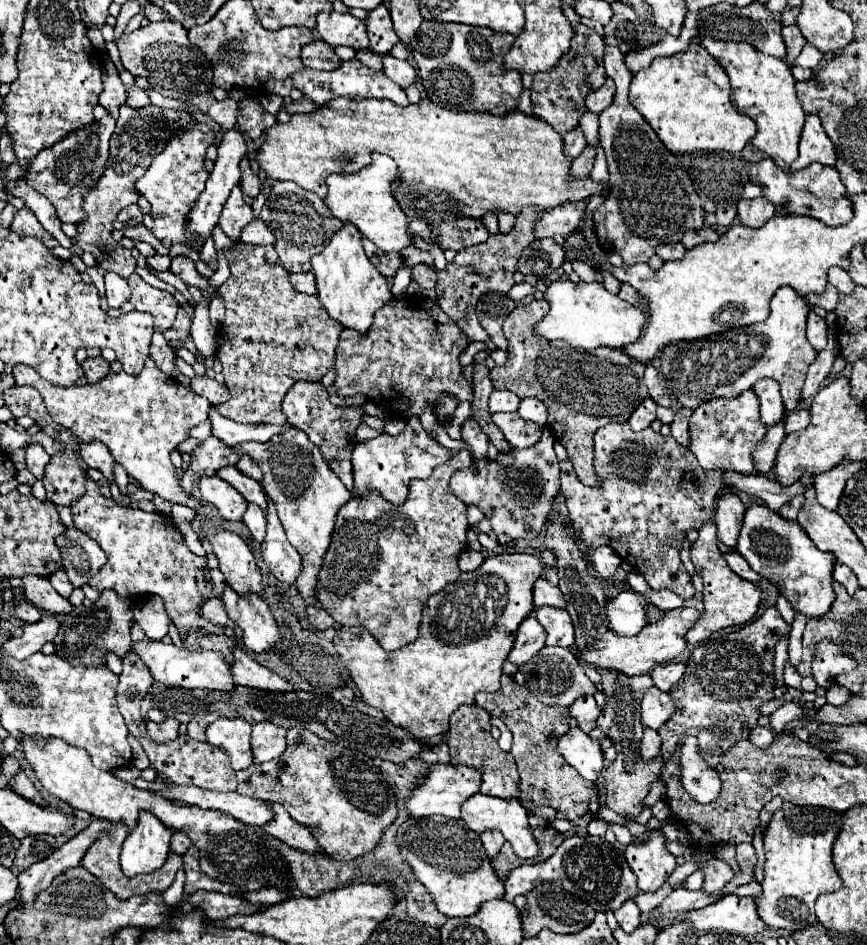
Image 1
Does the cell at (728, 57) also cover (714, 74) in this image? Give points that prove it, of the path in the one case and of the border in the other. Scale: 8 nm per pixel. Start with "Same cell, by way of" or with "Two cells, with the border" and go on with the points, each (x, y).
Two cells, with the border (698, 38), (700, 44), (725, 68), (731, 82), (732, 102), (736, 106), (737, 111), (749, 117)

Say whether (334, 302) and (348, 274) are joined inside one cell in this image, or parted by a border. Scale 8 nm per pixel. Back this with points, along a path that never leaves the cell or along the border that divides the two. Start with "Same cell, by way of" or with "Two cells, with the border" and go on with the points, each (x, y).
Same cell, by way of (346, 287)

